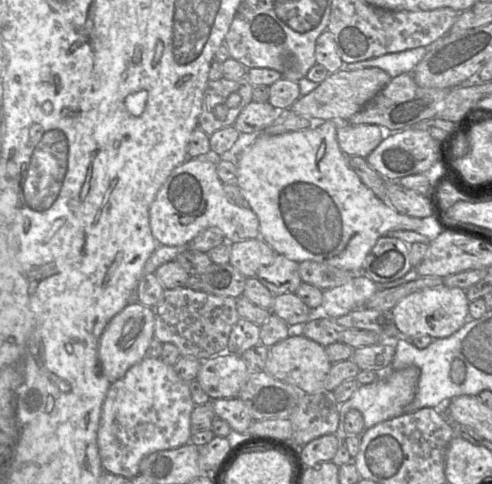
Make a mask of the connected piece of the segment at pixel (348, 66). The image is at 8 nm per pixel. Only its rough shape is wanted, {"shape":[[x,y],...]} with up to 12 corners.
{"shape":[[420,46],[355,63],[340,70],[378,67],[392,78],[412,73],[427,52]]}

